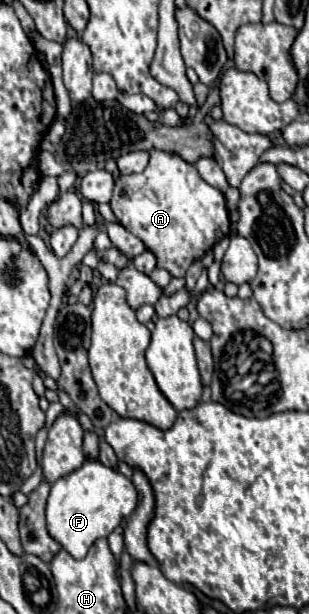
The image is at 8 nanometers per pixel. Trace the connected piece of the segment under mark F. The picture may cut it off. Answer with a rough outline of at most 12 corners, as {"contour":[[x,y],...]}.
{"contour":[[99,459],[51,485],[47,529],[75,559],[137,507]]}

